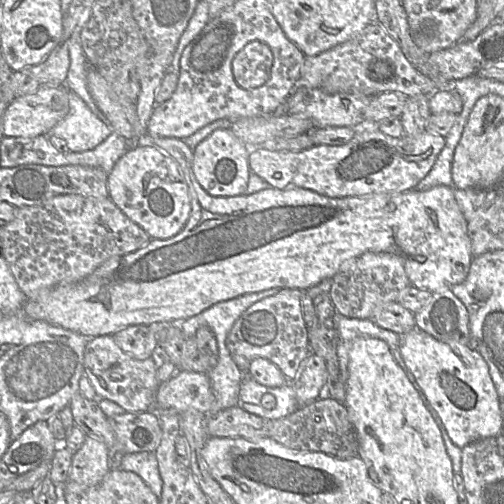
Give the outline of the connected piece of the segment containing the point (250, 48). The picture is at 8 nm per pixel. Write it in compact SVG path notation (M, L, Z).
M259 41L246 44L232 61L232 72L242 89L255 89L269 81L273 68L270 48Z

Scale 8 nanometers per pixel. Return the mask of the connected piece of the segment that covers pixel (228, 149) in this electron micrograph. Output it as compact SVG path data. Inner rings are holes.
M228 128L215 130L193 150L193 173L210 195L231 197L246 194L249 174L249 150Z

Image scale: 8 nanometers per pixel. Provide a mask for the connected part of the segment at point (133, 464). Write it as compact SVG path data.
M135 452L122 455L121 469L139 475L152 492L160 498L163 482L154 452Z

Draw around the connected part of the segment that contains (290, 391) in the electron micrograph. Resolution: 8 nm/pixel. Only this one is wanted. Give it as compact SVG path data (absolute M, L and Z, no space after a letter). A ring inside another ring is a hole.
M286 383L281 387L267 387L269 392L276 399L276 406L271 409L264 409L260 405L239 402L239 406L247 412L253 413L265 419L278 420L296 411L300 406L295 390L291 383Z

